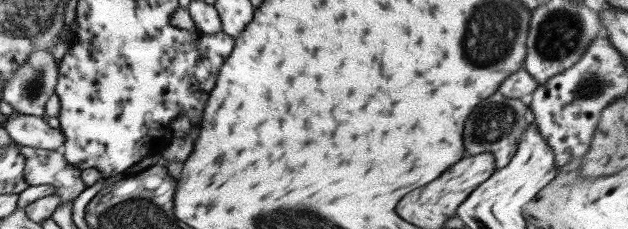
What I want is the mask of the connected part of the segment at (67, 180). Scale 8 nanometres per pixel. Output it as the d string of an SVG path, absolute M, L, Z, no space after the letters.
M16 145L25 158L23 180L27 185L47 184L53 187L53 195L59 197L59 204L75 199L85 184L81 181L80 169L69 165L57 150L35 149Z

